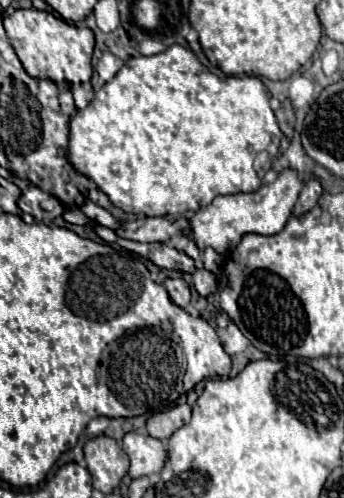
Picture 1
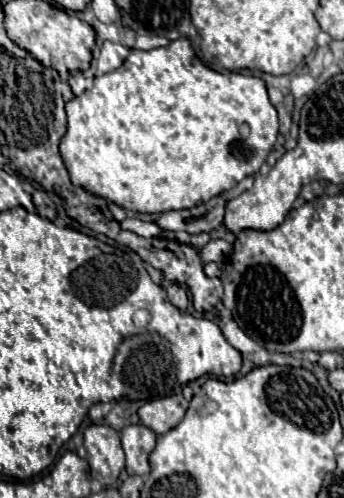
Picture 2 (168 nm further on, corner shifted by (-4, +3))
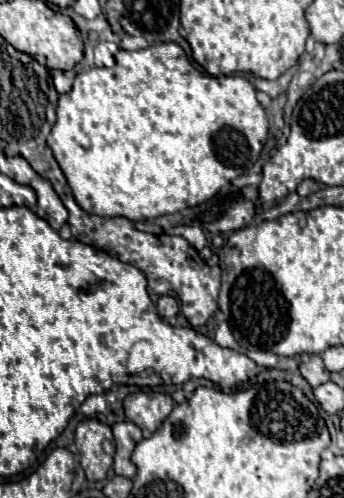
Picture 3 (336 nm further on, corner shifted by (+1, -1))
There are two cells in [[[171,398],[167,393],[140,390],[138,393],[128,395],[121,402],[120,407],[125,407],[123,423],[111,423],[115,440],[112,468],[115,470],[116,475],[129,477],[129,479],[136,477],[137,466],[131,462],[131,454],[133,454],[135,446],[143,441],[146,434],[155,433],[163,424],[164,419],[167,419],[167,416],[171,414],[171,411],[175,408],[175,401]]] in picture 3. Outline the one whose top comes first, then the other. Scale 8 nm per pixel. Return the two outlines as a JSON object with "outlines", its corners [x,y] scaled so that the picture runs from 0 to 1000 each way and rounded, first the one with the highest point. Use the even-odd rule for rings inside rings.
{"outlines":[[[[407,783],[363,797],[349,817],[363,817],[360,841],[392,849],[413,867],[436,873],[468,857],[509,819],[509,805],[497,799],[485,789]]],[[[355,841],[358,849],[323,849],[331,873],[331,924],[326,940],[337,954],[387,962],[398,954],[398,936],[381,928],[381,912],[392,896],[416,886],[424,871],[392,849]]]]}

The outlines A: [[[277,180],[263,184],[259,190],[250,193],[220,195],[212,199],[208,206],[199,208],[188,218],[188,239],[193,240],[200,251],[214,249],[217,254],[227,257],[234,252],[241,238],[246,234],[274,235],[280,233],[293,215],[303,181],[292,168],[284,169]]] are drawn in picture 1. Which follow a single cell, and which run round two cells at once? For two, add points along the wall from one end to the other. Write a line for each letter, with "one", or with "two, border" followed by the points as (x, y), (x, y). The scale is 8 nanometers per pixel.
A: one

